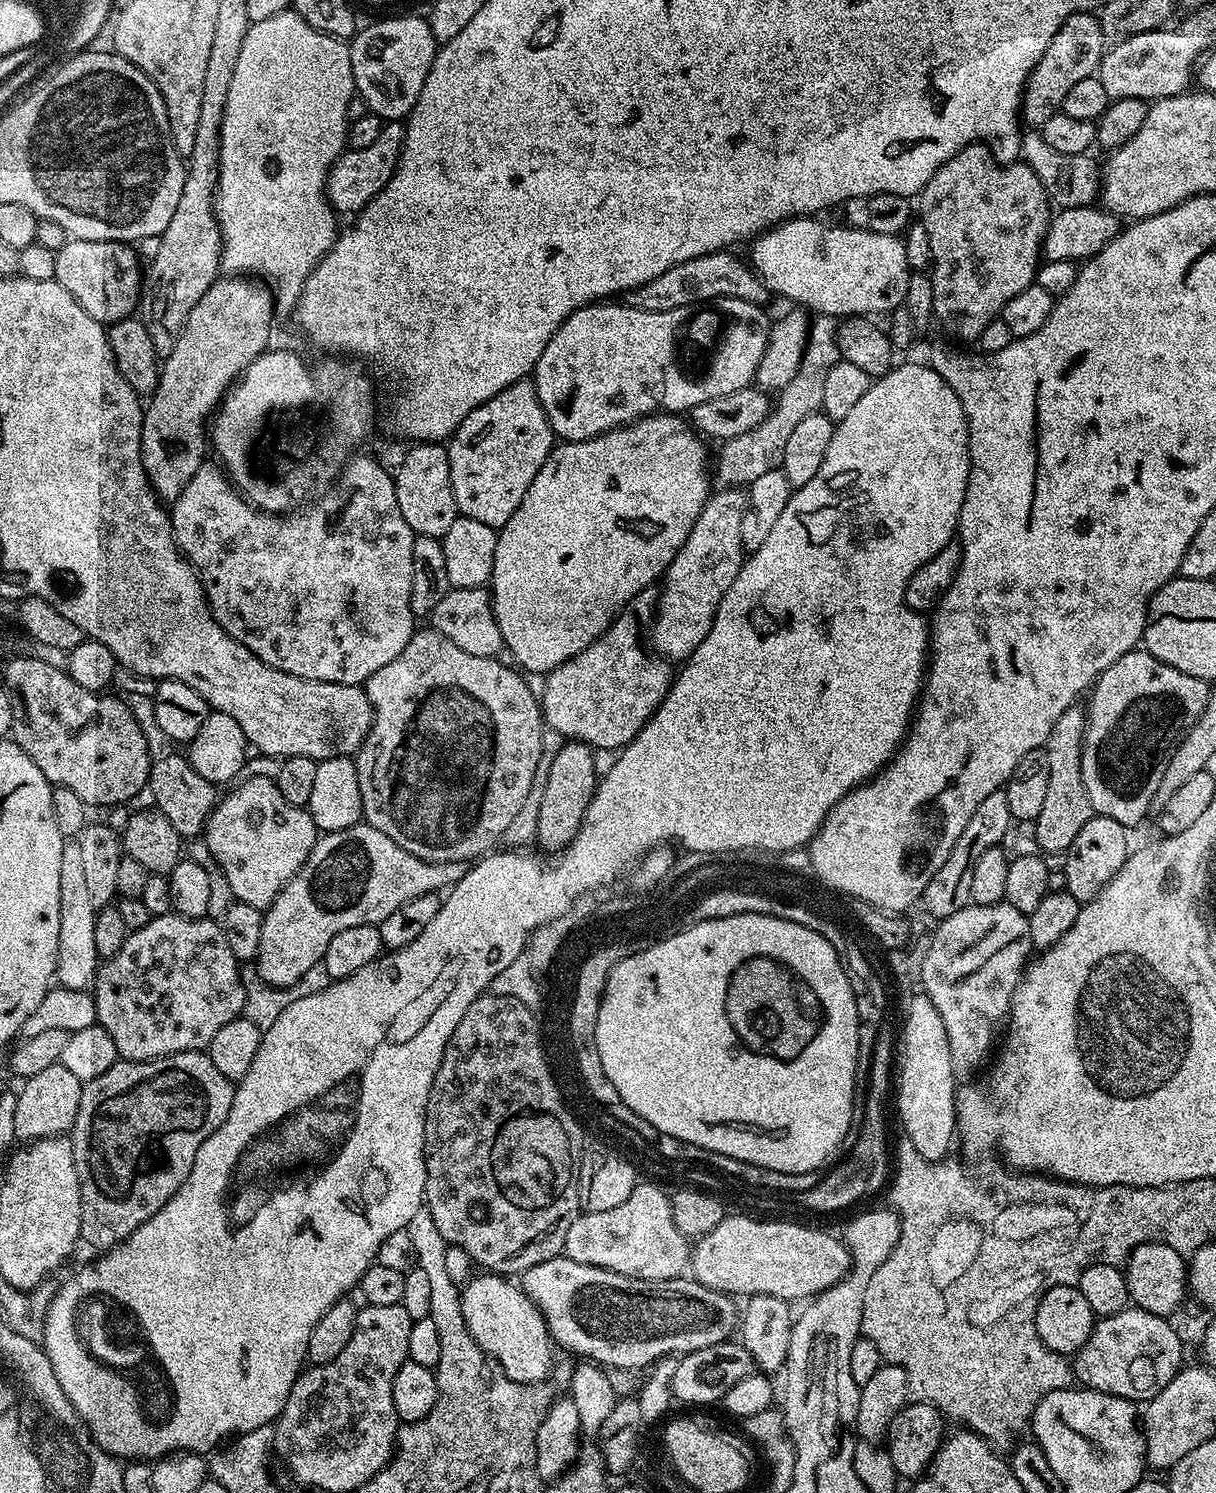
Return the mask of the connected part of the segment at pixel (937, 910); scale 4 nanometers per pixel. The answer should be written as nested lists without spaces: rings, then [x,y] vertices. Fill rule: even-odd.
[[[1003,790],[990,794],[982,801],[982,806],[970,814],[970,822],[966,822],[966,830],[954,842],[954,850],[942,862],[942,866],[930,878],[922,897],[922,905],[930,915],[936,916],[937,921],[946,919],[950,914],[962,910],[970,902],[970,882],[974,875],[974,866],[986,850],[997,847],[1000,839],[1008,832],[1008,827],[1013,827],[1014,821],[1010,814],[1010,806],[1006,806],[1006,794]]]

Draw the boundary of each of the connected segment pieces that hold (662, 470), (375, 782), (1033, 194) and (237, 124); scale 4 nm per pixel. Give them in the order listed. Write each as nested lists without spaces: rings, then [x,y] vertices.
[[[653,414],[643,416],[641,420],[633,420],[623,428],[615,428],[612,432],[604,432],[601,436],[589,440],[560,442],[553,447],[546,462],[542,462],[542,470],[534,474],[534,482],[530,482],[518,510],[510,514],[510,522],[506,522],[506,526],[498,529],[494,570],[490,581],[492,609],[496,615],[498,628],[502,630],[504,648],[525,673],[547,674],[562,666],[562,662],[574,658],[574,654],[586,650],[586,646],[595,642],[612,625],[621,610],[630,602],[630,598],[634,598],[634,594],[653,587],[668,571],[670,562],[674,562],[678,550],[682,550],[682,542],[690,538],[690,530],[694,530],[694,522],[698,522],[698,514],[702,514],[704,503],[708,501],[710,495],[710,487],[708,488],[710,456],[708,460],[707,446],[709,447],[700,433],[683,415]]]
[[[431,626],[421,627],[412,633],[410,642],[406,642],[406,650],[394,658],[394,662],[386,662],[382,670],[364,681],[364,693],[372,703],[372,728],[362,746],[354,753],[356,769],[358,770],[358,790],[362,790],[364,803],[363,819],[374,825],[386,838],[398,842],[402,850],[414,854],[431,864],[445,864],[446,862],[475,862],[485,854],[491,853],[501,843],[501,836],[514,818],[518,810],[531,792],[538,760],[542,757],[543,734],[546,729],[541,701],[532,693],[532,688],[523,680],[515,667],[504,664],[495,656],[479,656],[466,654],[450,642],[441,632]]]
[[[971,144],[965,148],[959,148],[959,150],[933,174],[930,178],[930,182],[926,182],[926,186],[918,194],[918,220],[919,223],[926,226],[926,234],[930,234],[930,250],[932,251],[930,275],[932,278],[932,289],[934,290],[934,306],[932,310],[937,317],[940,315],[940,320],[948,327],[950,335],[957,336],[960,340],[972,340],[972,342],[979,341],[982,330],[986,330],[986,326],[990,326],[990,322],[994,322],[998,319],[1004,311],[1006,302],[1010,302],[1010,298],[1022,294],[1022,290],[1026,290],[1034,283],[1036,279],[1036,269],[1039,268],[1042,263],[1042,245],[1050,219],[1050,211],[1048,212],[1048,208],[1050,209],[1049,196],[1034,170],[1023,162],[1001,164],[999,159],[992,155],[991,148],[986,144]]]
[[[289,10],[282,14],[274,14],[274,18],[266,18],[266,22],[258,22],[249,27],[246,38],[242,42],[242,54],[238,57],[238,66],[234,66],[234,82],[230,82],[230,98],[226,98],[226,110],[220,131],[220,181],[216,183],[214,197],[216,220],[220,223],[220,266],[225,273],[251,274],[267,282],[272,289],[274,312],[277,317],[291,317],[295,313],[306,278],[316,269],[317,262],[336,244],[338,213],[328,200],[326,185],[328,171],[332,169],[332,164],[346,151],[350,123],[348,107],[352,98],[357,95],[354,70],[348,50],[349,45],[345,41],[314,30],[314,26],[307,24],[297,12]]]

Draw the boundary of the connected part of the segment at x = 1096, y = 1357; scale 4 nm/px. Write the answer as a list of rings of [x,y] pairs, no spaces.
[[[1129,1306],[1118,1314],[1097,1319],[1092,1326],[1090,1338],[1082,1345],[1074,1356],[1074,1376],[1085,1388],[1093,1388],[1096,1392],[1105,1392],[1111,1396],[1120,1396],[1123,1400],[1147,1402],[1180,1373],[1184,1360],[1184,1344],[1176,1333],[1171,1319],[1150,1314],[1146,1310]]]

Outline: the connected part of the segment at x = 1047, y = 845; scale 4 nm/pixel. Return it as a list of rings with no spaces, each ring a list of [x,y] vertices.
[[[1073,706],[1054,722],[1054,730],[1048,735],[1046,751],[1050,758],[1050,783],[1046,789],[1046,799],[1042,811],[1034,822],[1036,828],[1036,844],[1041,853],[1067,853],[1069,846],[1074,842],[1078,830],[1090,822],[1093,810],[1090,798],[1086,794],[1086,786],[1082,782],[1082,746],[1084,745],[1084,726],[1086,712],[1083,707]]]

